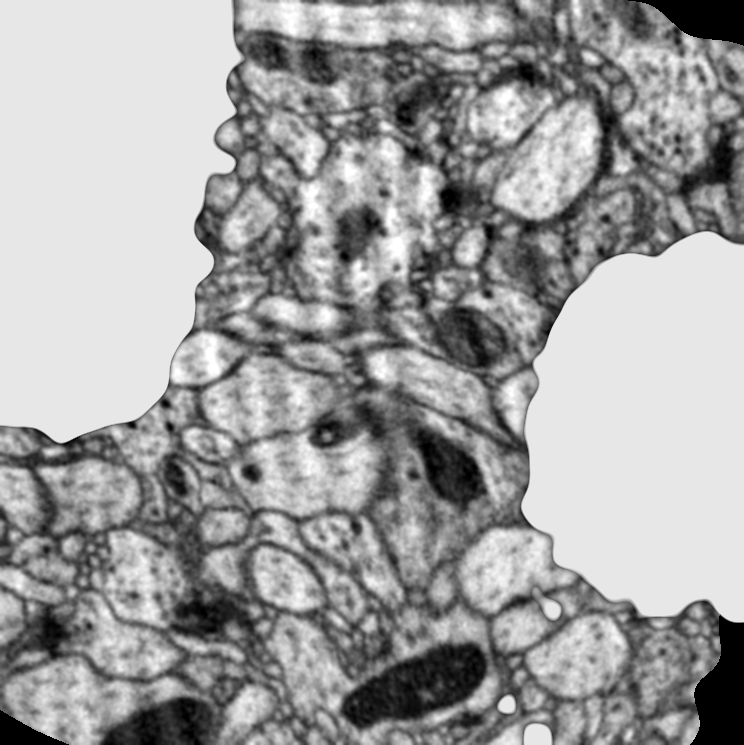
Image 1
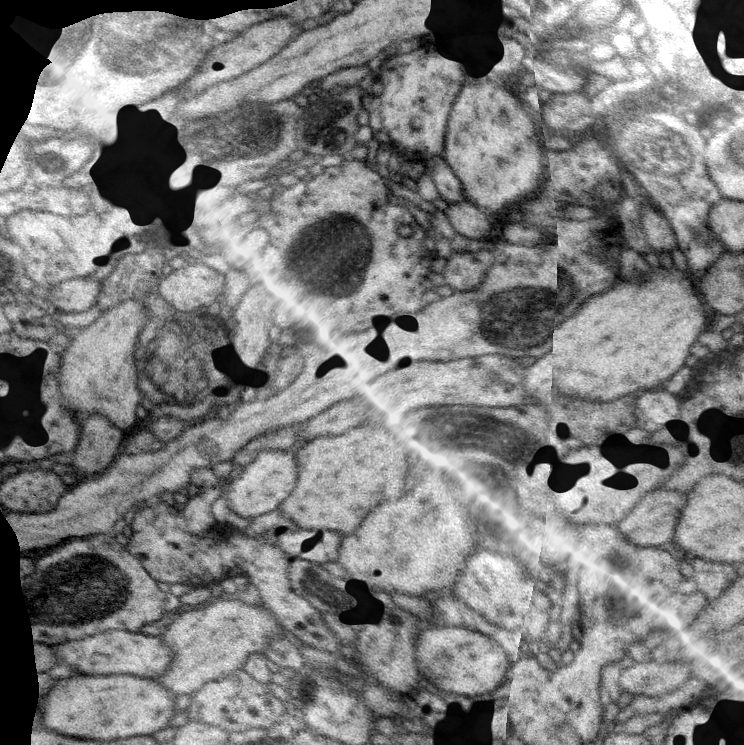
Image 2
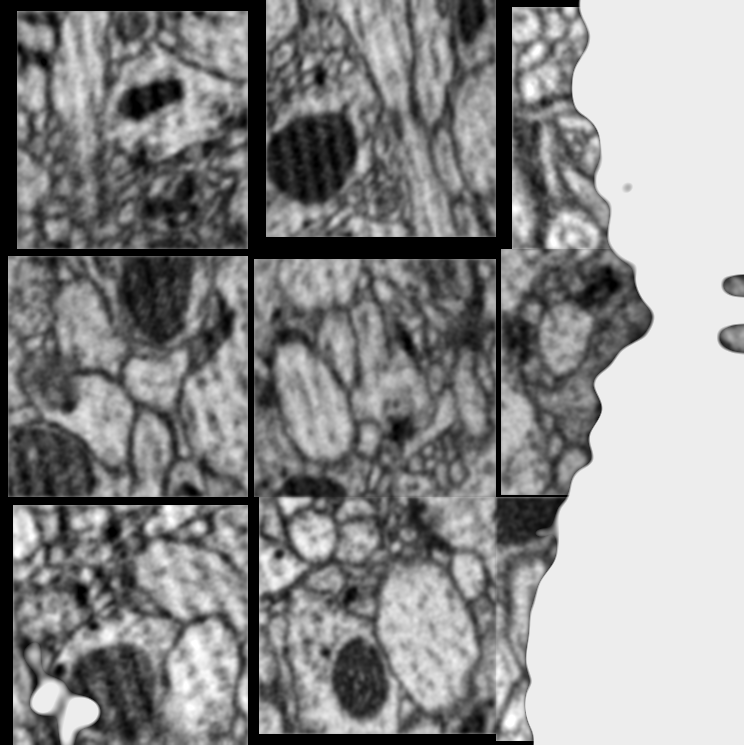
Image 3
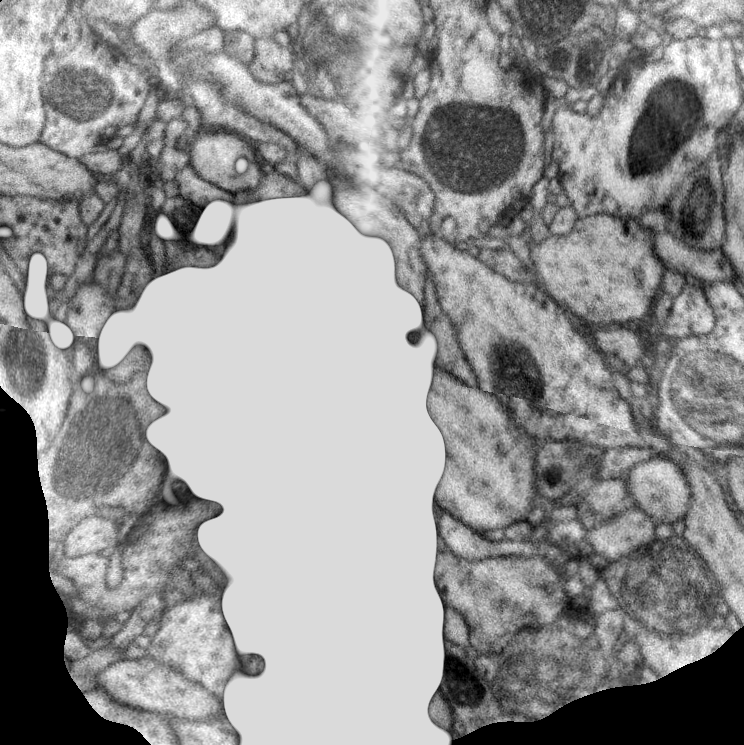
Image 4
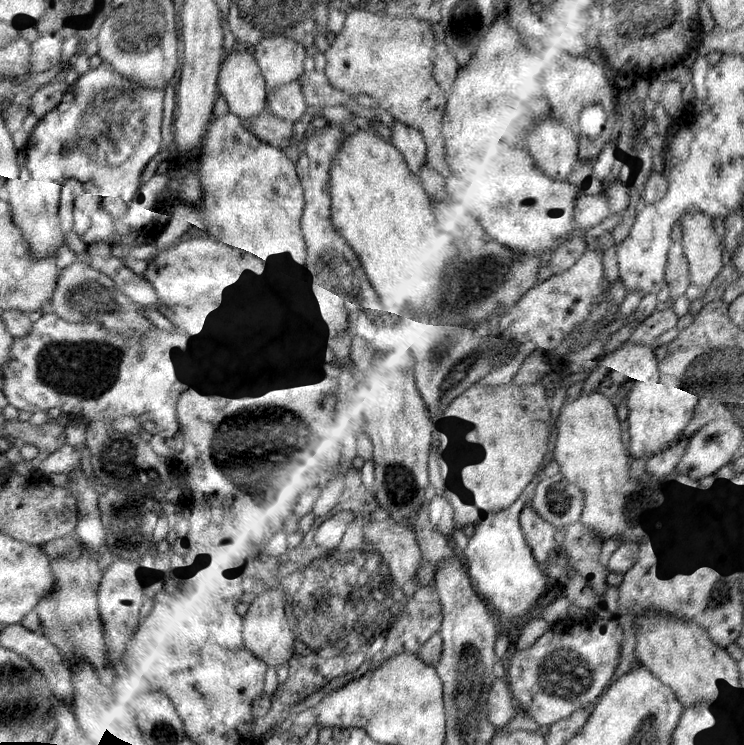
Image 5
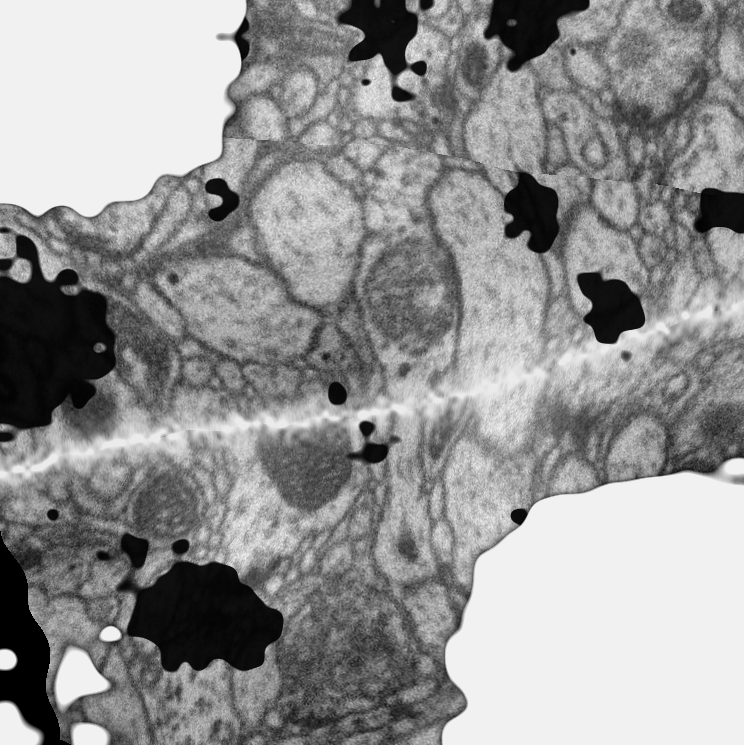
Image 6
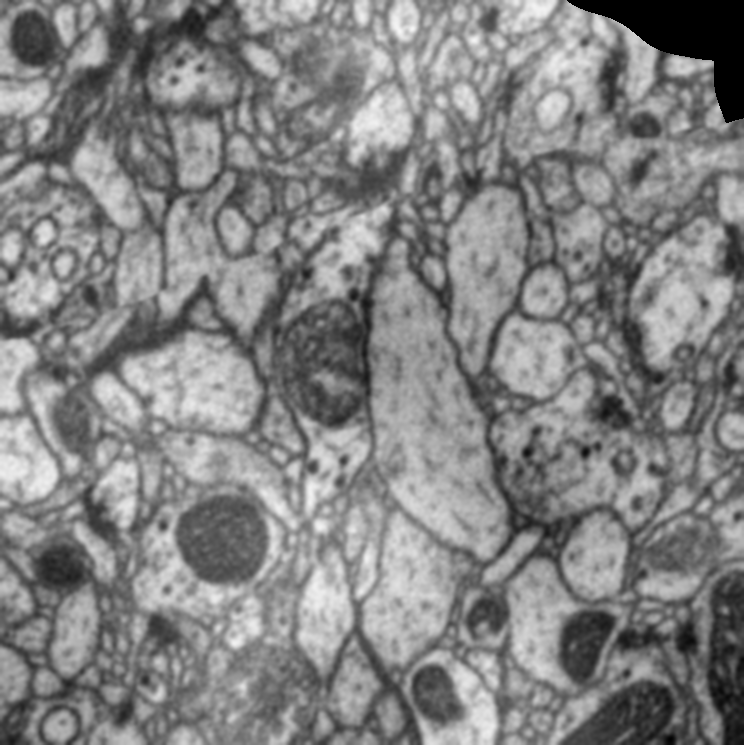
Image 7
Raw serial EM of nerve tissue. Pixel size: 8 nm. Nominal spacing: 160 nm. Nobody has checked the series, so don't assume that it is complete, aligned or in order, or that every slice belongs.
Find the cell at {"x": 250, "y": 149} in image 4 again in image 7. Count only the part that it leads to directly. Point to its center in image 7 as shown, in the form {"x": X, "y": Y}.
{"x": 458, "y": 721}

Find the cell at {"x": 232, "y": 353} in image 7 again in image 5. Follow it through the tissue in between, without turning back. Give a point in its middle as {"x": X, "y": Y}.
{"x": 215, "y": 291}

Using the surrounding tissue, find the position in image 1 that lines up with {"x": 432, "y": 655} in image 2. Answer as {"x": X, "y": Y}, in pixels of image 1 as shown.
{"x": 231, "y": 561}

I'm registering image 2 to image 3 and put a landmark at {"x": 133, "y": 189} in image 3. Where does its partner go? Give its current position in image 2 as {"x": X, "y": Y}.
{"x": 340, "y": 88}

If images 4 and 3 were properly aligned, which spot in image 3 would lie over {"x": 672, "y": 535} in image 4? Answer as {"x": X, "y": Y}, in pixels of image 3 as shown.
{"x": 333, "y": 504}

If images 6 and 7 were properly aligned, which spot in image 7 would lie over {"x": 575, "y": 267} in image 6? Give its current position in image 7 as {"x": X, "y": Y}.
{"x": 493, "y": 344}

